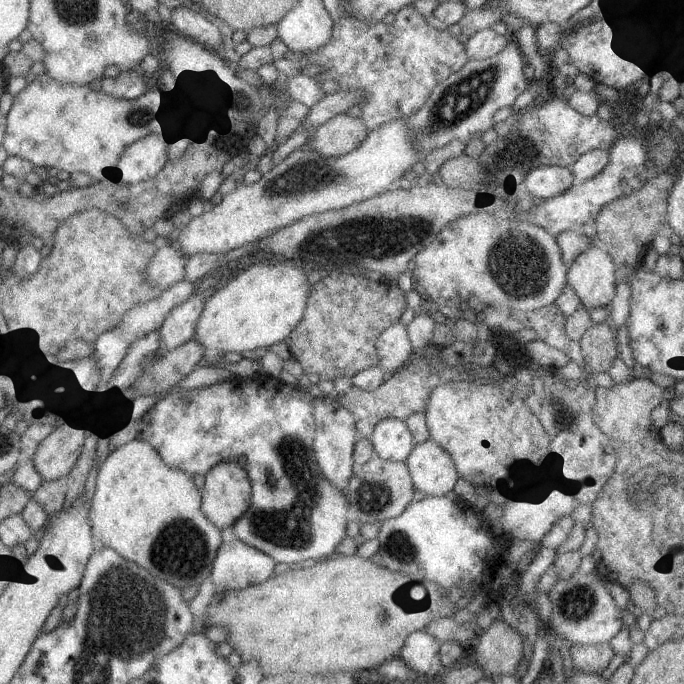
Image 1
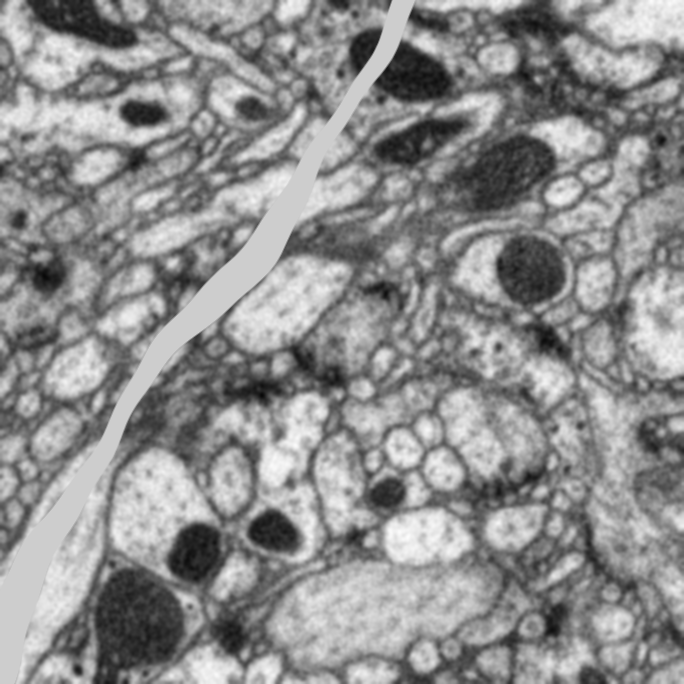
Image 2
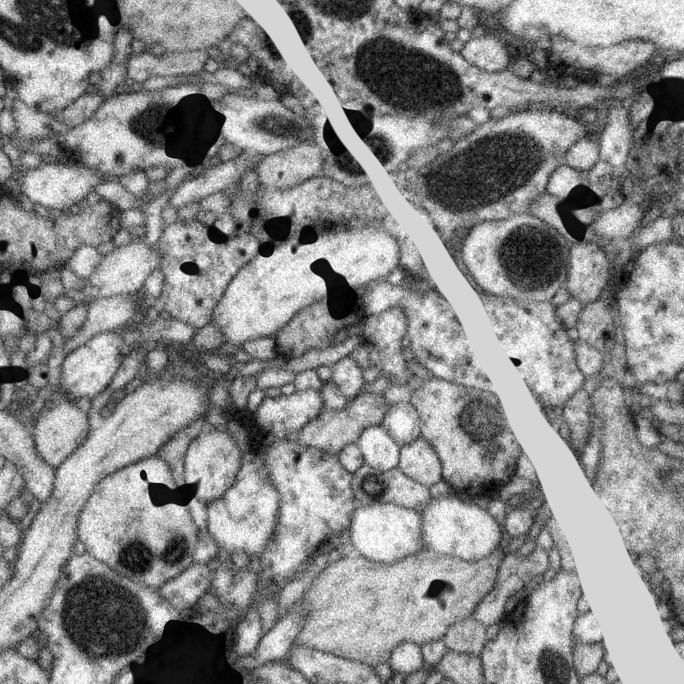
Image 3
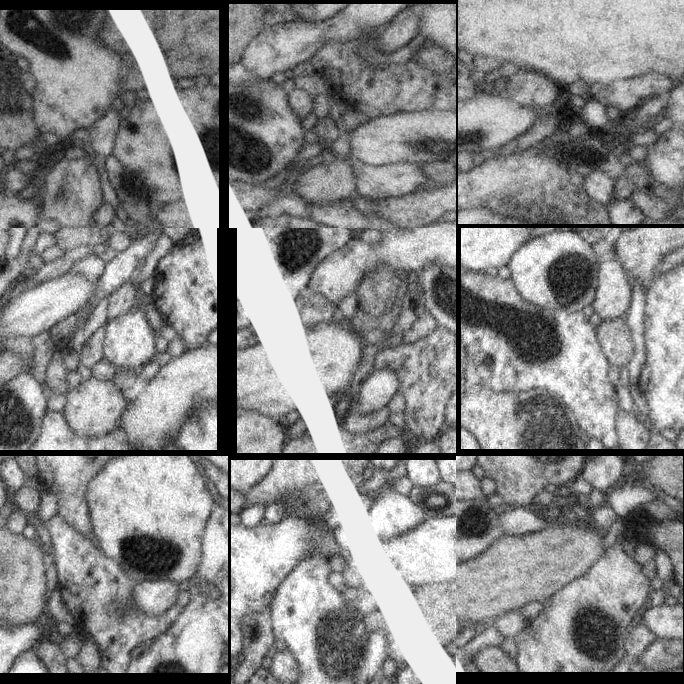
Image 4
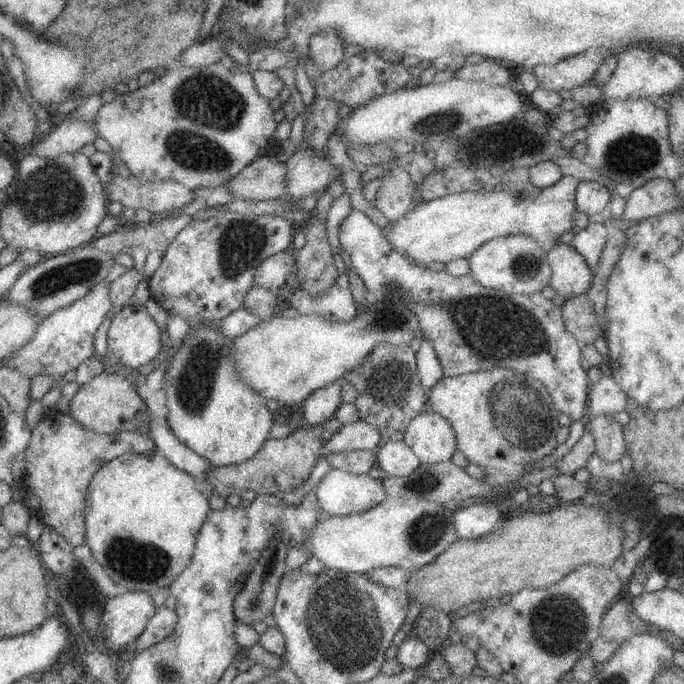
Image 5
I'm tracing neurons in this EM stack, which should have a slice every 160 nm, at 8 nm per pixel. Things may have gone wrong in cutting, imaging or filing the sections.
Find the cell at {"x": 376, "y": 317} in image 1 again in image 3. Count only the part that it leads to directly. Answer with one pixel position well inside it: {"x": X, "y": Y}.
{"x": 314, "y": 327}

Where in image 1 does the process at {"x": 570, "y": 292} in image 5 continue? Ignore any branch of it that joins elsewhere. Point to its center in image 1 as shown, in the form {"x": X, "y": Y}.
{"x": 592, "y": 275}

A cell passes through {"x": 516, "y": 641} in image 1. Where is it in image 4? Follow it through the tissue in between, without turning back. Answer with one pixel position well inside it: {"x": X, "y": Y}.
{"x": 493, "y": 664}

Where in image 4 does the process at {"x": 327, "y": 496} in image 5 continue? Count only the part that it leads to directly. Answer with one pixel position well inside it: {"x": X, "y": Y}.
{"x": 390, "y": 513}

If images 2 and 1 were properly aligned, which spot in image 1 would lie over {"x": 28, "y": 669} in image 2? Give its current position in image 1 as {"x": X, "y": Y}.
{"x": 11, "y": 659}

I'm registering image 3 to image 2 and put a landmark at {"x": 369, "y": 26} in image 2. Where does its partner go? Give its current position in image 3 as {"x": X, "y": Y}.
{"x": 377, "y": 29}

